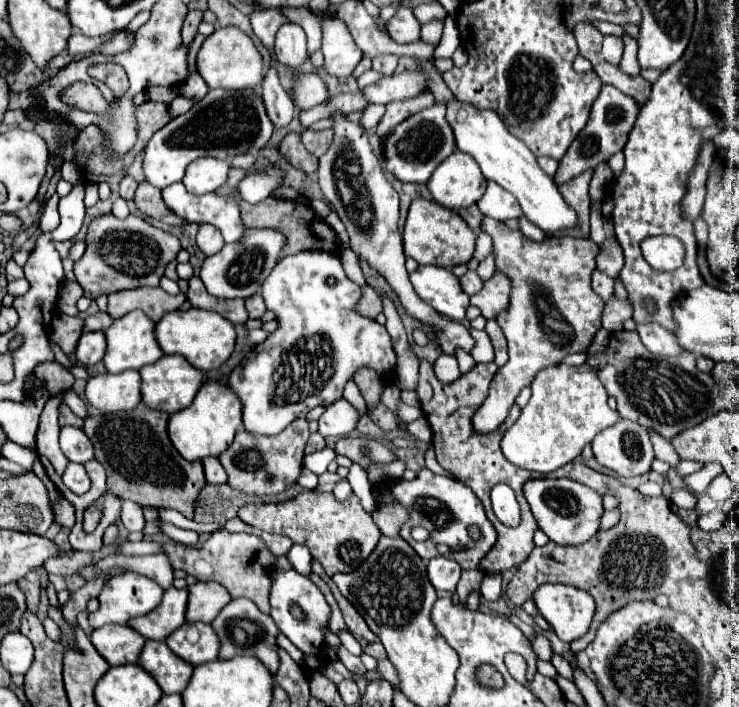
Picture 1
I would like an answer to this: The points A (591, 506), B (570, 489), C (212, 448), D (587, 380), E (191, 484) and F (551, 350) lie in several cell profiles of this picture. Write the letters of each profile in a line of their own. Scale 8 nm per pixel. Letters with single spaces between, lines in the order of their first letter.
A B
C
D
E
F

